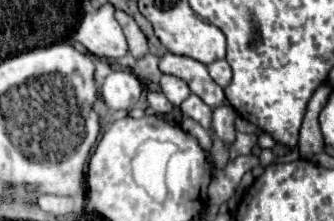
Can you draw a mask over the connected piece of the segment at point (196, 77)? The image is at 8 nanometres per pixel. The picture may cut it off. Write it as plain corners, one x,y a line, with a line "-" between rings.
166,52
160,58
158,68
164,74
172,74
172,76
182,78
190,86
190,90
196,96
200,96
208,106
216,108
216,106
224,104
224,90
210,78
210,74
202,62
192,60
188,56
178,56
178,54

